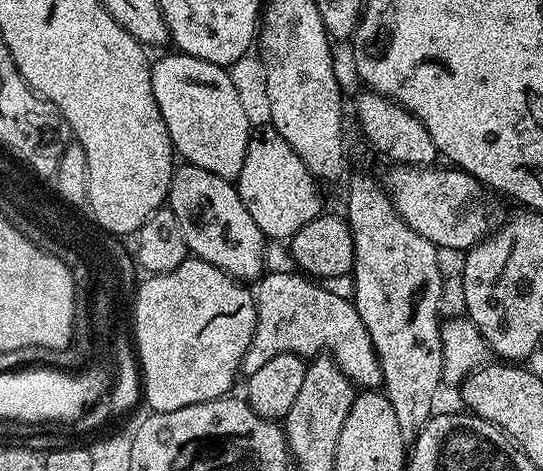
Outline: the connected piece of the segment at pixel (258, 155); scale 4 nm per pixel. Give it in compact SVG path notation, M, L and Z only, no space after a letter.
M273 127L265 128L250 138L236 188L262 234L270 239L289 239L323 212L322 197L318 194L320 185L286 140Z

